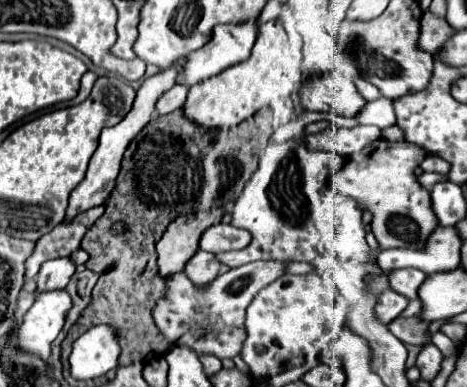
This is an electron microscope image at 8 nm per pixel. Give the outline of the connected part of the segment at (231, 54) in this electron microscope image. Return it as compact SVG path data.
M254 23L216 25L216 29L214 29L214 33L212 33L212 39L210 39L204 47L192 51L192 53L186 57L184 65L180 65L176 83L186 85L186 87L194 87L194 85L198 85L198 81L204 81L204 79L208 79L208 77L214 77L216 73L222 73L224 69L228 69L228 67L232 67L232 65L236 65L236 63L240 63L240 61L246 61L246 59L250 57L250 49L252 49L252 45L254 45L256 33L258 33L258 31L256 31L256 25L254 25Z

